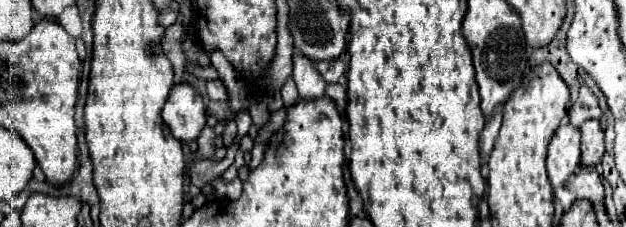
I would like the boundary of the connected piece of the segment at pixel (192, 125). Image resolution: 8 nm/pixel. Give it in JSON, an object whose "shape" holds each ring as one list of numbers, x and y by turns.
{"shape":[[175,84,161,116,177,140,197,140,199,132,205,126,205,100,191,84]]}

